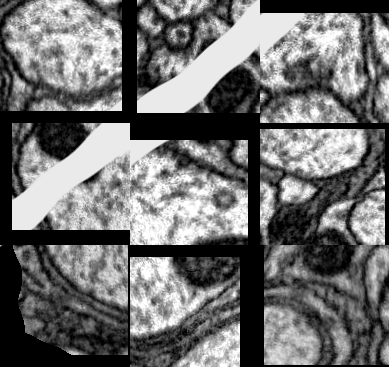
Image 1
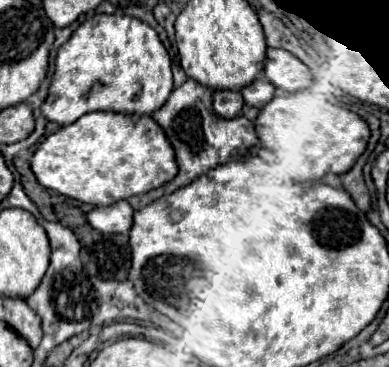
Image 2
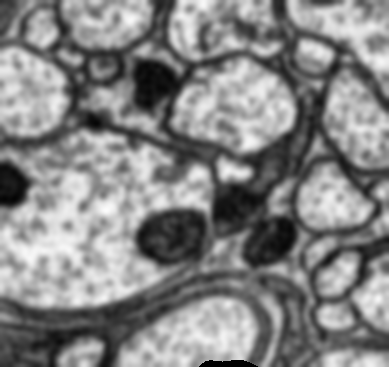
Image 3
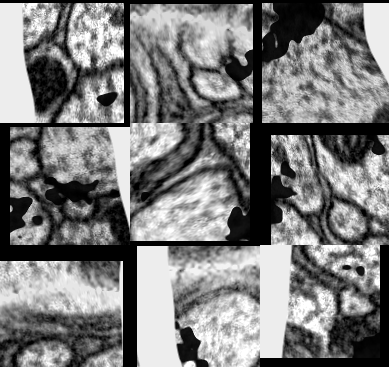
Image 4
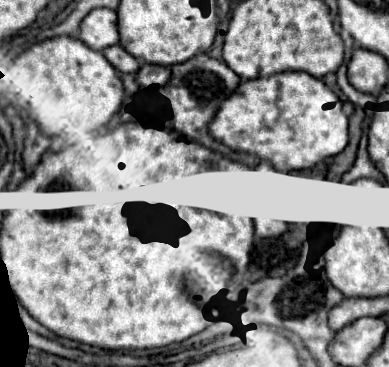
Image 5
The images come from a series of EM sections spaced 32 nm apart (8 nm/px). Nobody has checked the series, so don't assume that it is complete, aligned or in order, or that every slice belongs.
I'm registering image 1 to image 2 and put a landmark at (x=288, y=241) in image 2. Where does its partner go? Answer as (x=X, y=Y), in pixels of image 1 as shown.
(x=116, y=176)

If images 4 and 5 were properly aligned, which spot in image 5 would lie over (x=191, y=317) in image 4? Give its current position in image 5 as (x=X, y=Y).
(x=210, y=366)

